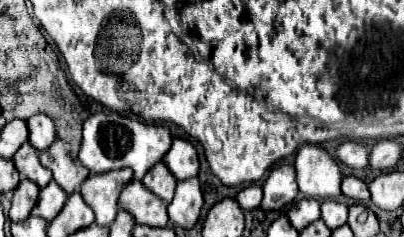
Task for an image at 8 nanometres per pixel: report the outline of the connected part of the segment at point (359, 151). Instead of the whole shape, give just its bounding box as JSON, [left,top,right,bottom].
[335,142,369,168]

